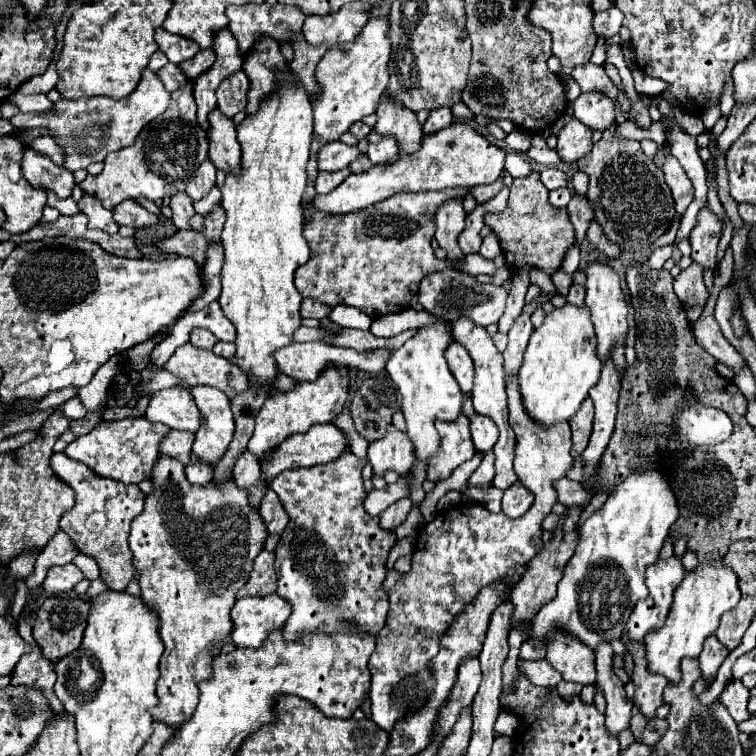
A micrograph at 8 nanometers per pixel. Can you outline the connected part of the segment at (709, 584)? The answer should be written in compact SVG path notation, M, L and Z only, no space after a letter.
M723 560L699 562L695 570L685 574L679 588L675 590L671 612L665 620L665 626L659 628L659 632L649 632L643 640L647 648L649 670L667 676L667 680L671 682L679 682L681 680L681 672L679 672L681 658L699 656L703 640L715 634L721 614L735 608L739 598L741 598L741 592L737 586L737 576Z

